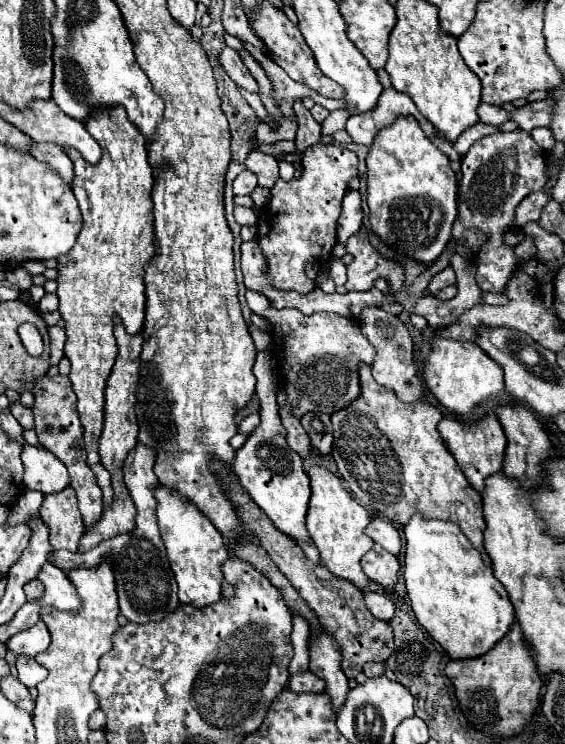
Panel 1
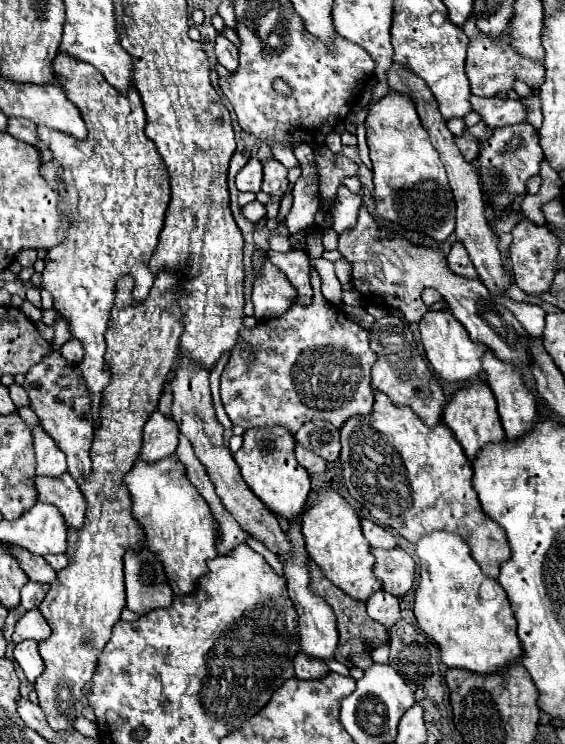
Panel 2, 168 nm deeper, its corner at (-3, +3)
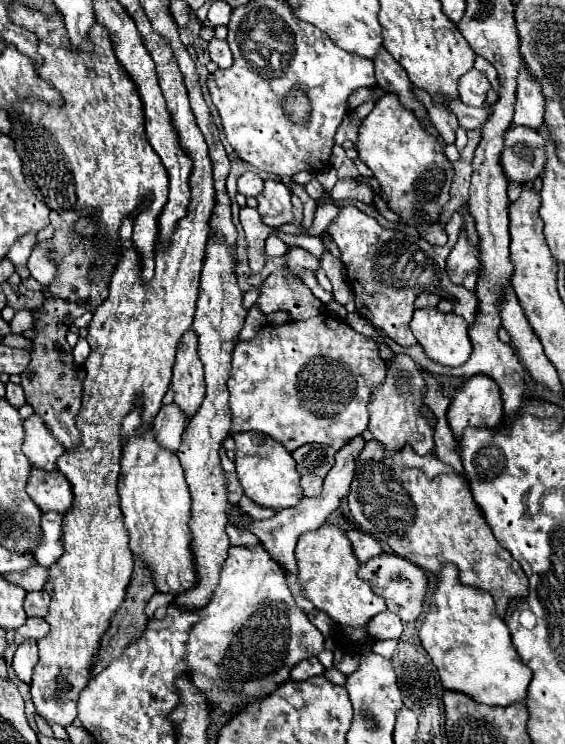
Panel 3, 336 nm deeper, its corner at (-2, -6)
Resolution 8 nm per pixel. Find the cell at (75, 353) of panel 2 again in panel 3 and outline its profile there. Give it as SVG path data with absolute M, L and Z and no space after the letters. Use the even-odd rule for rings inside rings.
M79 339L79 343L73 347L73 357L75 357L75 363L83 365L83 363L87 361L89 353L91 353L91 347L89 347L87 339Z

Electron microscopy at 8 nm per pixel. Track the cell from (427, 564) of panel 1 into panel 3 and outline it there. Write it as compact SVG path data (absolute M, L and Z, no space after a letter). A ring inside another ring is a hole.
M449 563L439 569L437 585L429 597L429 607L419 629L421 645L431 655L441 685L485 705L507 707L515 701L525 701L531 669L521 663L511 643L511 633L497 615L495 599L483 589L463 585L457 573L459 569Z

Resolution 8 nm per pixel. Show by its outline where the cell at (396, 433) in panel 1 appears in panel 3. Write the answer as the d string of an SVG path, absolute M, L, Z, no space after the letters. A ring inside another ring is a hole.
M367 439L363 451L357 457L355 477L347 497L349 497L349 509L353 519L367 533L387 543L397 555L415 561L415 565L431 573L437 573L443 563L455 563L459 567L461 583L481 587L495 597L497 613L501 617L505 615L511 599L527 595L527 577L521 565L493 537L493 531L485 523L479 507L475 505L465 479L459 473L455 473L455 469L449 463L441 461L437 455L433 453L427 453L425 457L415 455L411 445L405 445L399 451L387 451L377 443L377 439Z

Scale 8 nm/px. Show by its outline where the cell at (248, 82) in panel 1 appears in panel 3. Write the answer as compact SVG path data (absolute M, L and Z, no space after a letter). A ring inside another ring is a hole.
M211 39L209 41L209 55L211 55L211 61L219 65L219 69L227 69L233 63L233 55L231 55L231 49L229 49L227 41Z

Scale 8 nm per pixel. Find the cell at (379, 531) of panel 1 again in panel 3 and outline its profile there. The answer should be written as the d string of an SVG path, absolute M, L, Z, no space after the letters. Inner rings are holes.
M351 529L351 531L347 531L347 537L349 537L349 539L351 539L351 543L353 543L355 557L357 557L359 561L363 561L363 563L365 563L365 561L369 561L371 557L375 557L375 555L383 553L381 543L379 543L375 537L371 537L371 535L363 533L363 531Z

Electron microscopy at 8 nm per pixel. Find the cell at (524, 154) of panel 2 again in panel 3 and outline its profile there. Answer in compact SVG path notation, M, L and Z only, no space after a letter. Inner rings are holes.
M511 127L505 133L505 149L501 153L501 167L511 183L529 185L541 175L545 165L543 139L539 131L527 127Z

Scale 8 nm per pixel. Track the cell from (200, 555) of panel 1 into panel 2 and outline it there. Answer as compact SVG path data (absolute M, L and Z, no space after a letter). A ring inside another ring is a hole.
M174 456L152 464L136 460L124 476L124 486L132 498L132 516L146 534L146 548L164 566L172 592L190 594L196 590L198 578L206 574L206 560L218 556L214 538L216 520L206 500L190 484L184 464Z

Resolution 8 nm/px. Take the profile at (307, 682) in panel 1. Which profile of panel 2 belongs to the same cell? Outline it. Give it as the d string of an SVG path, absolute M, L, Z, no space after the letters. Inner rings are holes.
M300 652L296 658L294 658L294 670L296 670L296 676L300 680L310 680L310 678L322 678L324 674L328 674L328 666L320 660L320 658L312 658L304 652Z

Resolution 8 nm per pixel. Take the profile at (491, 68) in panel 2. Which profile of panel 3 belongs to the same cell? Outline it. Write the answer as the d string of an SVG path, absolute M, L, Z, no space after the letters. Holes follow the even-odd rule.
M477 69L467 71L459 79L459 99L465 105L481 107L485 103L485 97L487 97L489 89L491 89L491 83L489 83L487 75L481 73L481 71L477 71Z

